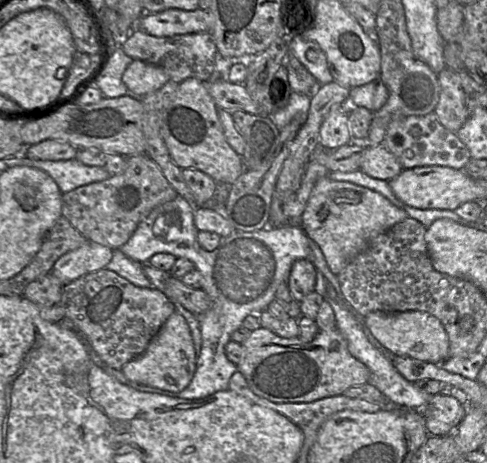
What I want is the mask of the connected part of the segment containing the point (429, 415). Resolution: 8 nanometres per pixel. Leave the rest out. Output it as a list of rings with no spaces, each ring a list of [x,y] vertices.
[[[440,393],[432,395],[422,408],[426,429],[429,435],[445,436],[452,434],[467,413],[467,407],[453,396]]]

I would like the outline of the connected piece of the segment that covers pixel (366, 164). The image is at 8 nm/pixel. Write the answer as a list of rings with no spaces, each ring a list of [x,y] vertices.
[[[381,143],[364,148],[360,170],[370,177],[391,181],[402,172],[403,168],[386,145]]]

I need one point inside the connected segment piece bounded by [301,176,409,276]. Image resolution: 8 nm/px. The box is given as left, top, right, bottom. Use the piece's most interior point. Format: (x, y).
(341, 217)

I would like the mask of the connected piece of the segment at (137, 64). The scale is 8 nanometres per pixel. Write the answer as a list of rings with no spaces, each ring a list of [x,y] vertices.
[[[133,60],[122,75],[122,82],[129,94],[142,97],[161,89],[168,81],[167,72],[142,60]]]

